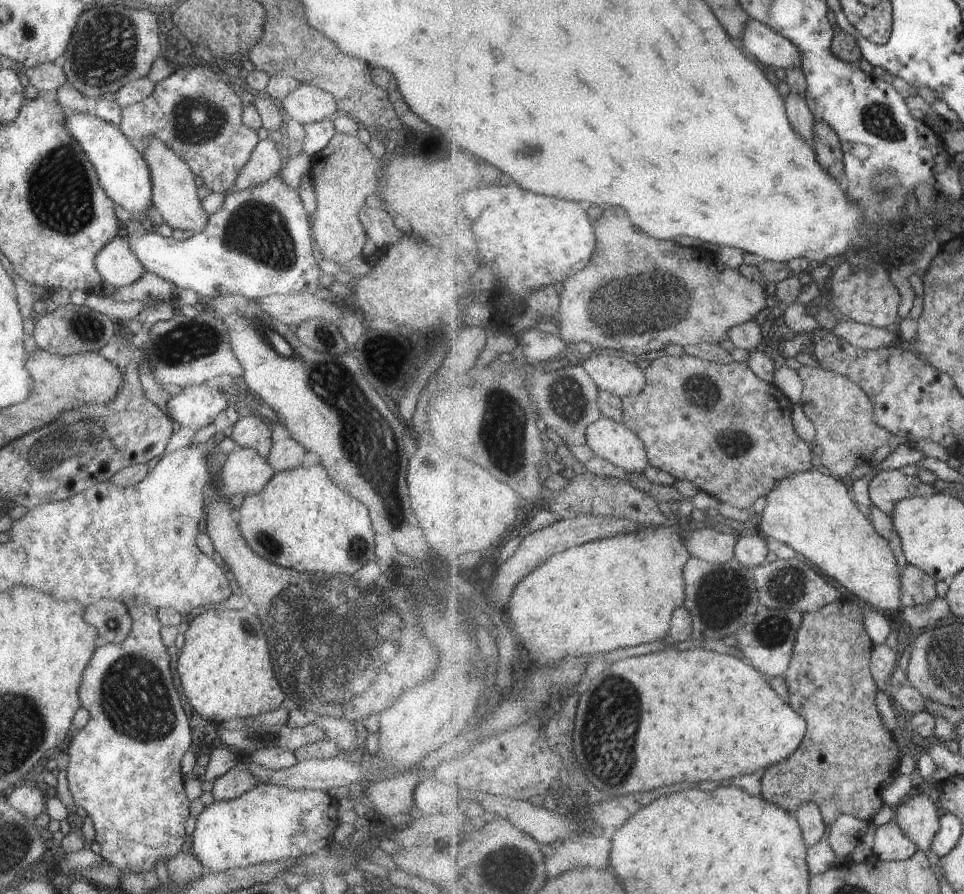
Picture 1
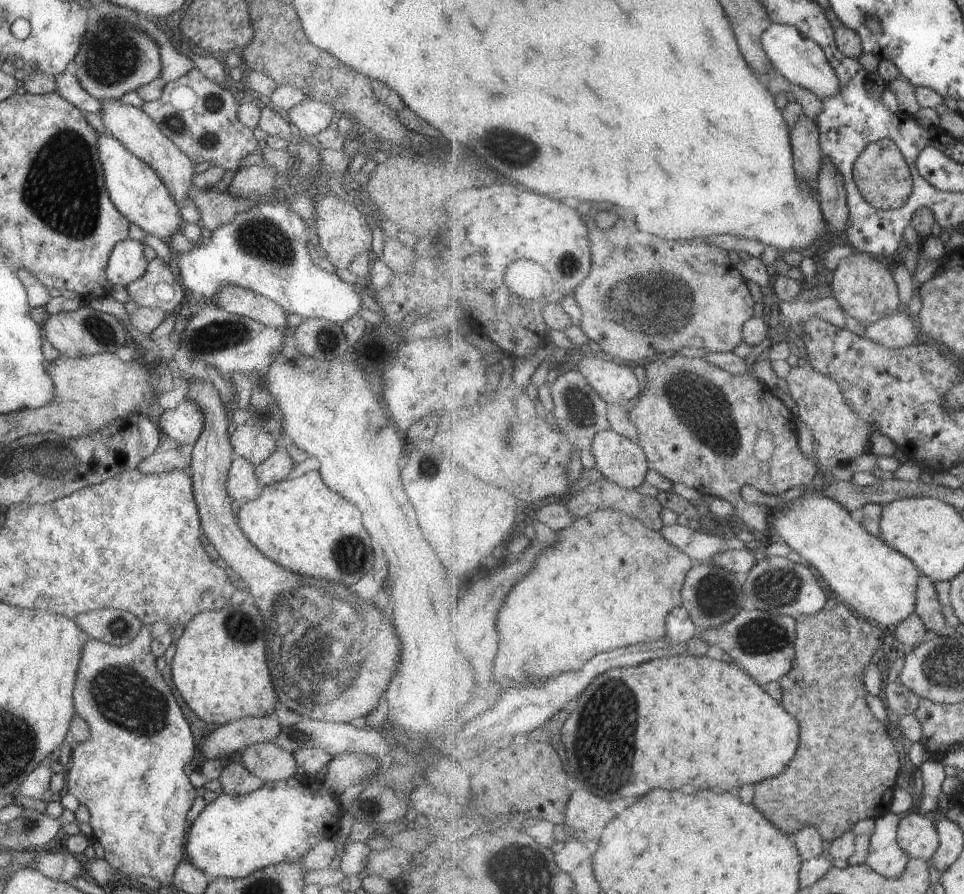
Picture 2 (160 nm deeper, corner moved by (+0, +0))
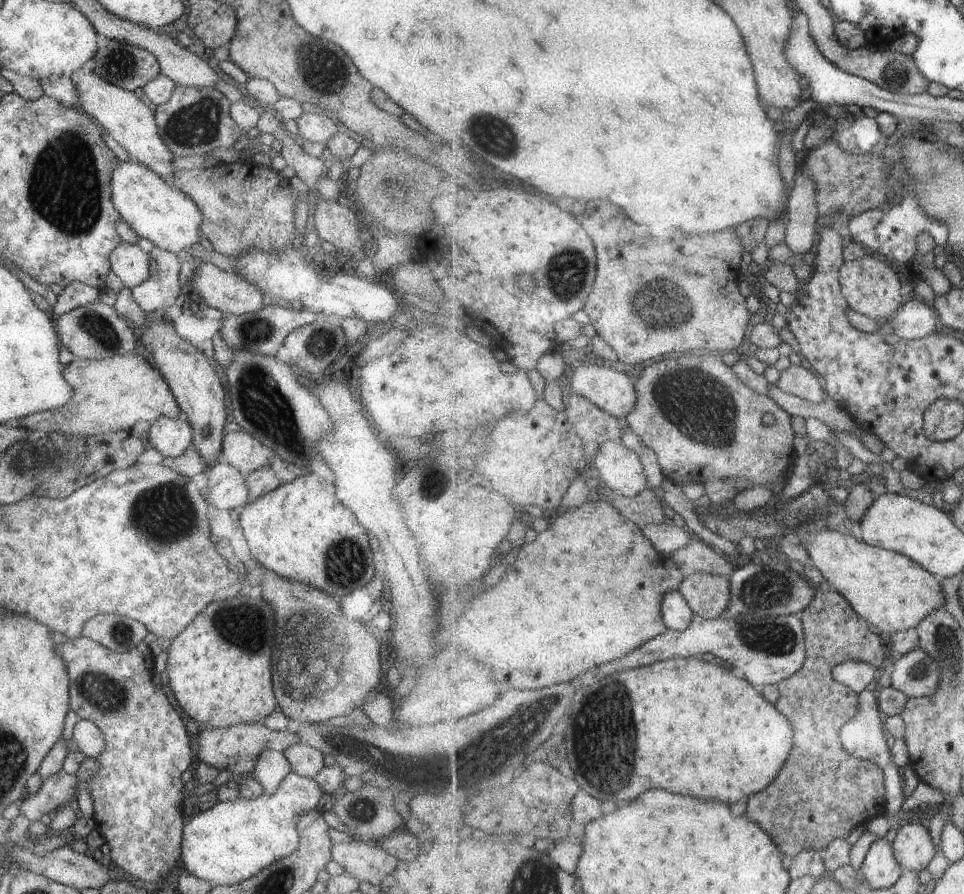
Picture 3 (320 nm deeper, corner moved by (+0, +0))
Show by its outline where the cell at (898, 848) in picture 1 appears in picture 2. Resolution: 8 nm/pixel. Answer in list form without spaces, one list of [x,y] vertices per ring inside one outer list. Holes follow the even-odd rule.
[[[888,812],[876,820],[876,830],[870,837],[870,851],[865,863],[887,878],[903,876],[911,860],[898,844],[901,820],[902,816]]]

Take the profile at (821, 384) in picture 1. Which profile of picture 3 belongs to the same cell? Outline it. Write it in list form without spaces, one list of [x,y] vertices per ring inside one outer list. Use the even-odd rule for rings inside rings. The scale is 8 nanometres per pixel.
[[[791,365],[787,370],[780,371],[775,385],[782,391],[814,403],[822,403],[829,399],[823,396],[824,383],[812,369],[802,365]]]

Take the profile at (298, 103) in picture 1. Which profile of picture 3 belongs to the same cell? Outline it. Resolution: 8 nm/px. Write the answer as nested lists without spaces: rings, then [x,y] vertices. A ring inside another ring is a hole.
[[[303,113],[294,120],[298,129],[296,139],[321,142],[325,145],[336,132],[337,122],[326,113]]]

